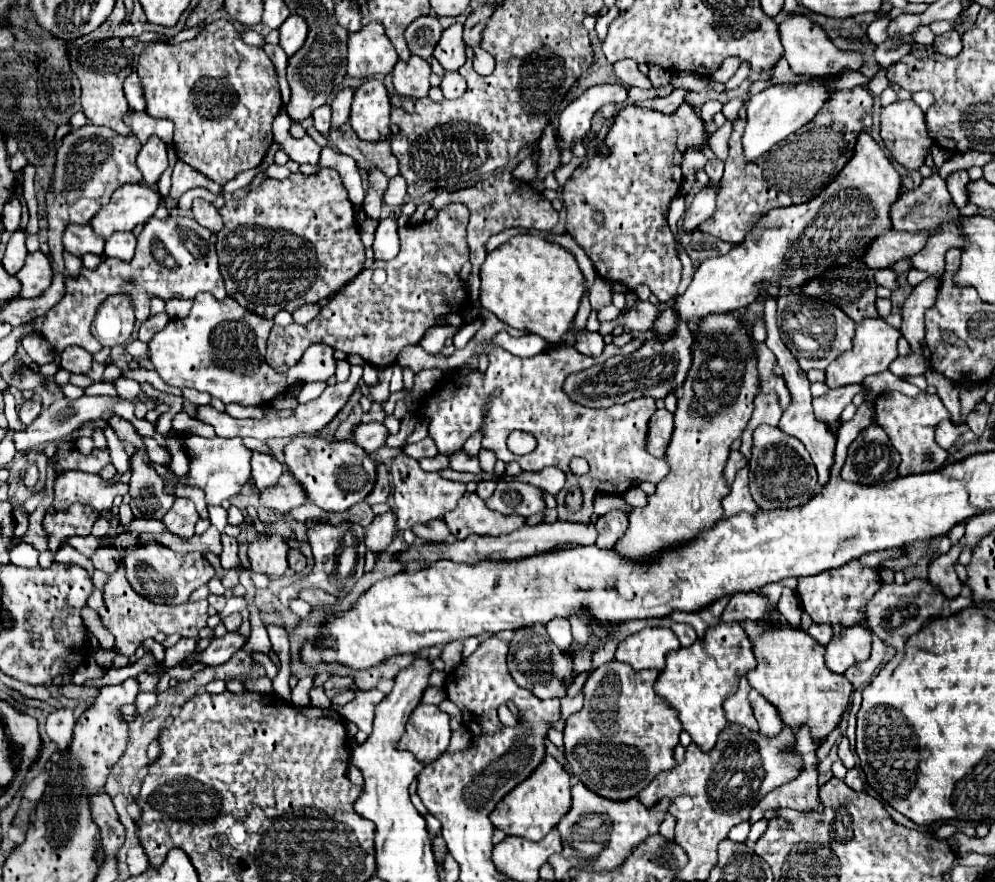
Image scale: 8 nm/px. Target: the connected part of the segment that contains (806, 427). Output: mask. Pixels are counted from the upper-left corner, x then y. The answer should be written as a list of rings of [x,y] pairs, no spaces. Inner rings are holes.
[[[761,290],[761,296],[765,296],[765,324],[767,324],[767,340],[765,340],[765,344],[767,344],[767,348],[775,354],[777,364],[783,368],[783,380],[785,380],[785,386],[789,388],[789,392],[791,392],[791,402],[789,402],[789,406],[785,408],[783,416],[781,416],[781,420],[779,420],[779,424],[777,424],[777,428],[783,430],[783,432],[789,434],[789,436],[799,438],[799,440],[805,444],[805,448],[809,450],[809,454],[811,454],[811,458],[813,458],[813,464],[815,464],[815,468],[817,468],[819,484],[823,486],[823,484],[827,482],[829,470],[831,470],[831,466],[833,466],[835,436],[829,432],[827,424],[823,424],[823,422],[819,422],[819,420],[815,418],[813,406],[811,406],[813,396],[811,396],[811,392],[809,392],[807,374],[799,368],[799,364],[795,362],[795,356],[791,354],[791,350],[787,350],[787,346],[785,346],[785,344],[781,342],[781,338],[779,338],[779,330],[777,330],[777,324],[775,324],[775,322],[777,322],[777,302],[775,302],[773,298],[769,298],[765,290]]]

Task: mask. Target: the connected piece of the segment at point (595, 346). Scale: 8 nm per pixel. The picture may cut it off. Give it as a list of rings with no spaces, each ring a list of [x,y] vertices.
[[[581,330],[581,332],[577,334],[575,348],[577,348],[581,354],[585,354],[585,356],[593,356],[593,358],[601,356],[603,346],[605,346],[605,344],[603,344],[603,338],[601,338],[599,332],[587,332],[587,330]]]

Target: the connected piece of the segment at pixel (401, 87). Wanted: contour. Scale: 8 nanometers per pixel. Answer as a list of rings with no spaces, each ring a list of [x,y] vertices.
[[[411,54],[407,62],[399,60],[395,64],[391,76],[393,76],[393,86],[401,96],[417,100],[427,96],[431,66],[427,60]]]

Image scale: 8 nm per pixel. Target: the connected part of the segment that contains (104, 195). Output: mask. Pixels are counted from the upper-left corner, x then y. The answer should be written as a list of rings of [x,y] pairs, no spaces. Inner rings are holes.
[[[87,124],[79,130],[73,130],[63,138],[63,144],[57,150],[57,168],[55,182],[47,194],[47,212],[49,212],[49,250],[53,258],[53,272],[65,272],[63,264],[63,230],[67,224],[89,224],[91,218],[107,206],[111,194],[123,184],[139,184],[143,176],[135,164],[135,158],[141,150],[141,142],[129,134],[119,136],[111,128]]]

